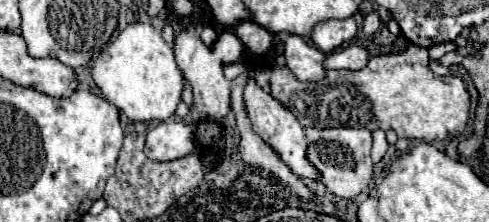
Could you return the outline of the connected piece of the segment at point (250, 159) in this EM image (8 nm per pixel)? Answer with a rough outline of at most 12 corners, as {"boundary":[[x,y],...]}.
{"boundary":[[252,75],[232,81],[242,161],[278,177],[304,203],[316,195],[292,169],[252,131],[242,97]]}

